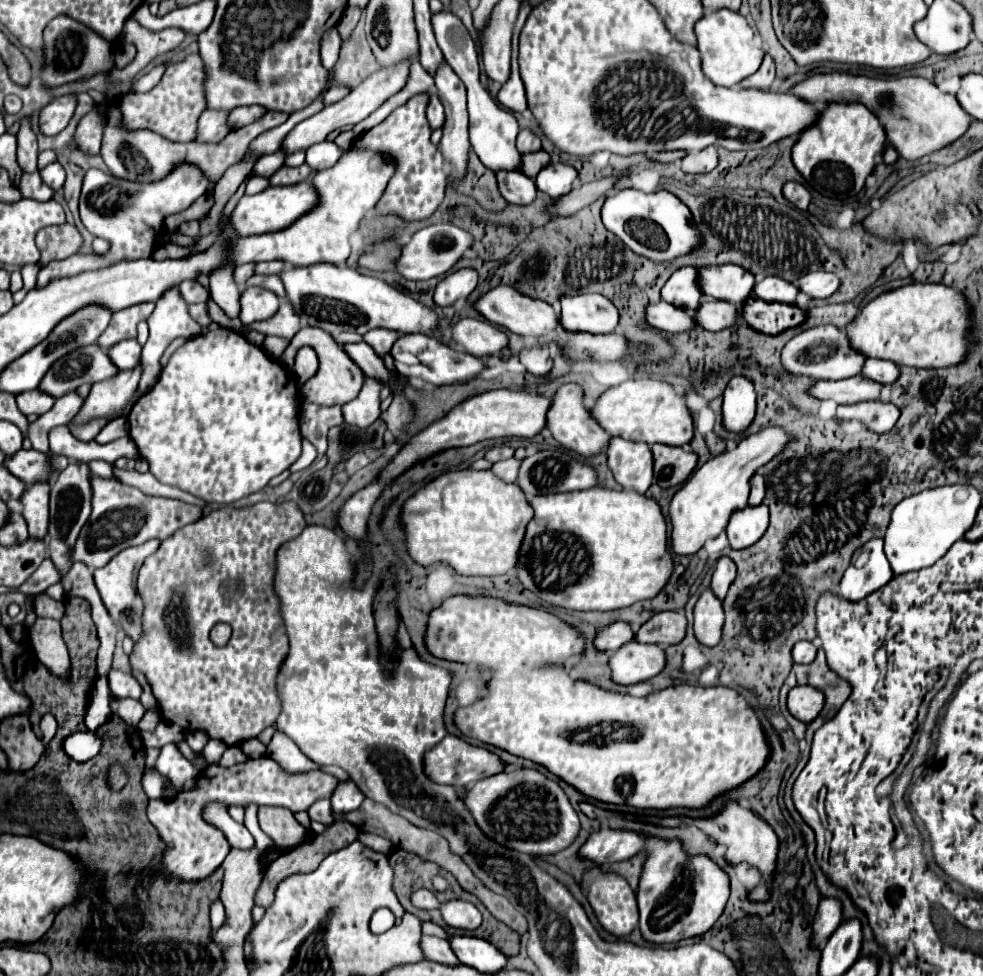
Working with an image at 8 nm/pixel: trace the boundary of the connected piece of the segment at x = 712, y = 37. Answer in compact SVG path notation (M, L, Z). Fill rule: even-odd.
M728 8L708 12L694 24L694 32L698 38L696 48L702 58L702 72L712 80L712 84L732 86L758 70L764 52L754 46L754 32L740 12L732 12Z

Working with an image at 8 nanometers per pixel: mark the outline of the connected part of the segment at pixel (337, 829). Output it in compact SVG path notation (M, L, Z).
M336 820L324 834L318 834L318 836L314 836L312 840L308 840L308 844L300 844L300 846L296 846L296 848L284 852L284 854L282 854L280 858L276 858L276 860L268 866L268 870L264 872L264 880L262 880L262 884L260 884L258 892L256 892L256 904L268 908L268 906L272 904L272 900L274 900L274 890L276 890L276 886L278 886L280 880L284 880L284 878L290 876L290 874L298 874L298 872L304 872L304 874L306 874L306 872L316 870L318 864L320 864L326 856L330 856L332 852L336 852L336 850L348 846L350 842L354 842L356 836L358 836L358 828L356 828L356 826L352 826L350 822Z

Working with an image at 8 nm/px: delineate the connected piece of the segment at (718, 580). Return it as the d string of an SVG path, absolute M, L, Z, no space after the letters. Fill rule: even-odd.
M728 556L718 558L716 568L714 568L714 574L712 574L712 584L710 584L710 586L712 586L714 594L716 594L720 600L726 596L728 586L732 584L734 576L736 576L736 564L734 564Z

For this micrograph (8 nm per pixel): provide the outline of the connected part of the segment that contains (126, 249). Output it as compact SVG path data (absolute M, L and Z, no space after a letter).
M178 164L164 180L156 180L150 184L136 184L132 180L120 180L108 172L98 168L88 170L84 176L82 196L80 196L80 218L90 234L96 238L104 238L110 242L110 248L104 254L72 254L64 260L52 260L48 266L40 268L36 286L44 288L48 282L58 280L60 276L76 276L86 270L108 268L112 264L124 260L150 258L154 248L160 244L160 236L164 230L164 218L170 214L178 214L186 210L198 196L210 194L214 190L214 182L200 170L196 164Z

